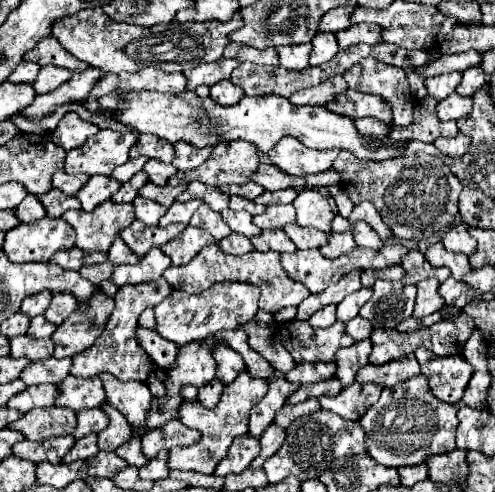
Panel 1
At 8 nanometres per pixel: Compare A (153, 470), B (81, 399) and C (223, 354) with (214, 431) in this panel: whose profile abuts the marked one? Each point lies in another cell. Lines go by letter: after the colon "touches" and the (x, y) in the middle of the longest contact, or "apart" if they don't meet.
A: touches (168, 460)
B: apart
C: touches (236, 377)

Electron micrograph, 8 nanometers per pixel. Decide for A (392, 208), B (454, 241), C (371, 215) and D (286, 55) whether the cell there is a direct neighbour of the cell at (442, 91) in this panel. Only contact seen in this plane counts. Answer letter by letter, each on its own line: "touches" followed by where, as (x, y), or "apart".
A: apart
B: apart
C: apart
D: apart

